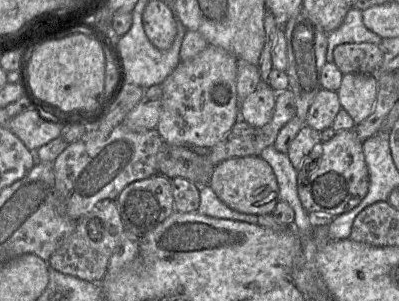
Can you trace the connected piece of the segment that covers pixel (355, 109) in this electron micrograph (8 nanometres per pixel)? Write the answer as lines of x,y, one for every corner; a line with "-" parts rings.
344,74
337,93
341,107
349,113
355,125
360,124
374,108
378,93
377,74

